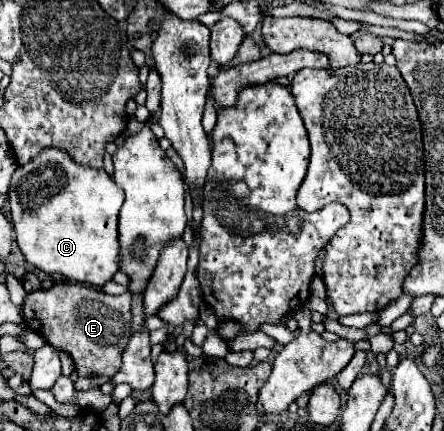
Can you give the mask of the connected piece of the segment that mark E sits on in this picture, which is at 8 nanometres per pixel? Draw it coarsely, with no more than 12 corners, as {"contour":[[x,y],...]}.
{"contour":[[83,284],[27,294],[25,324],[115,376],[131,338],[131,294]]}

